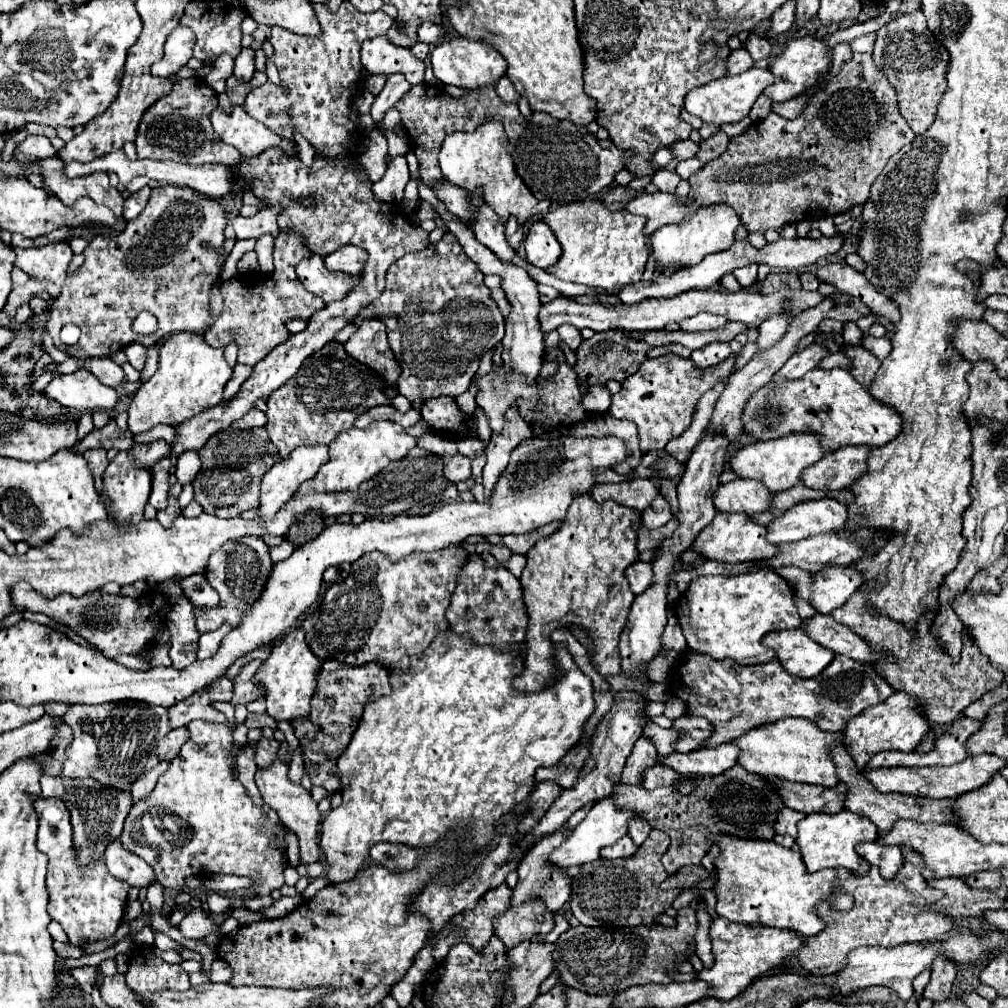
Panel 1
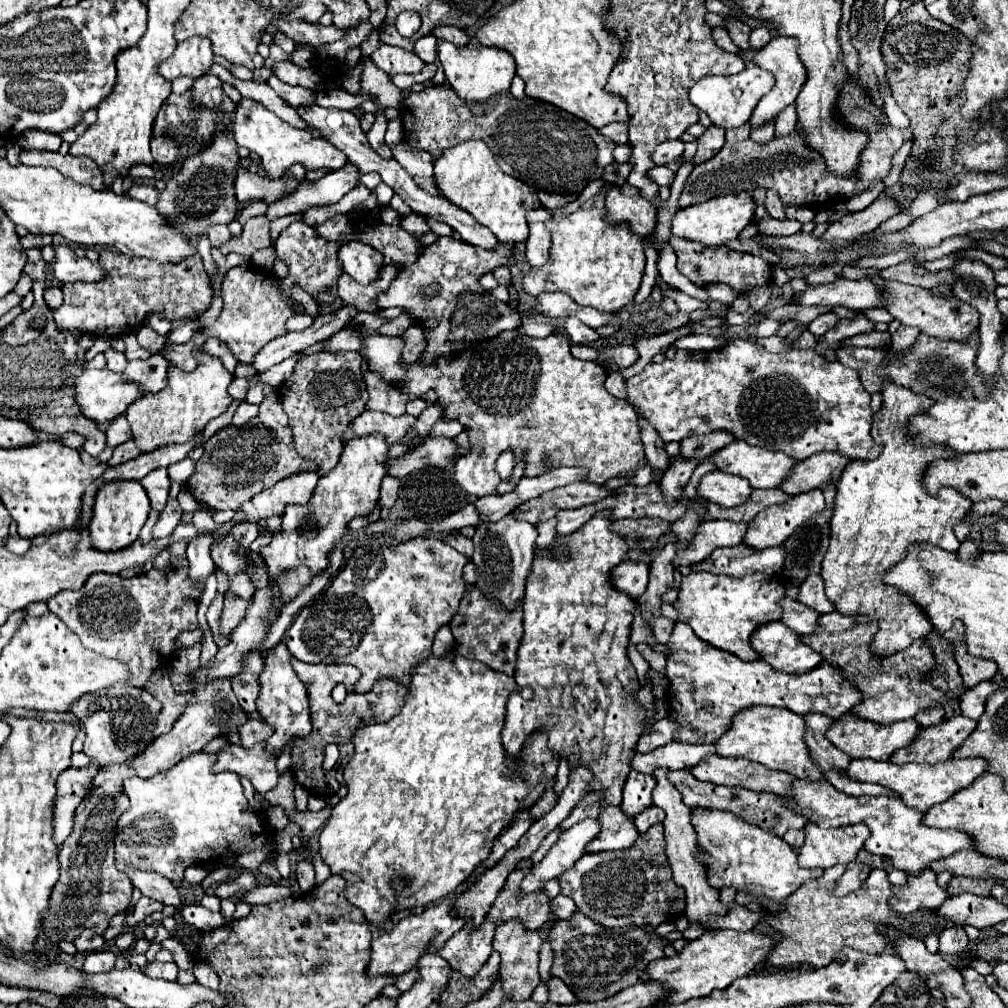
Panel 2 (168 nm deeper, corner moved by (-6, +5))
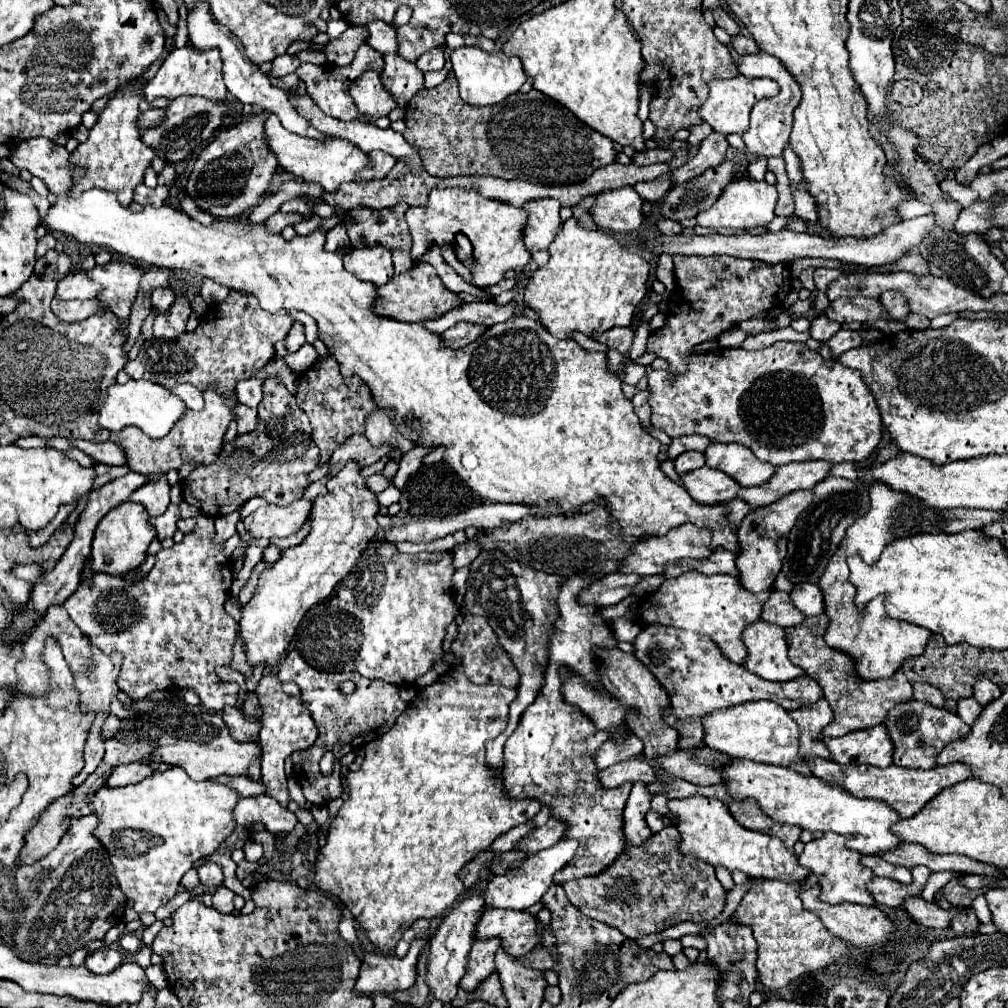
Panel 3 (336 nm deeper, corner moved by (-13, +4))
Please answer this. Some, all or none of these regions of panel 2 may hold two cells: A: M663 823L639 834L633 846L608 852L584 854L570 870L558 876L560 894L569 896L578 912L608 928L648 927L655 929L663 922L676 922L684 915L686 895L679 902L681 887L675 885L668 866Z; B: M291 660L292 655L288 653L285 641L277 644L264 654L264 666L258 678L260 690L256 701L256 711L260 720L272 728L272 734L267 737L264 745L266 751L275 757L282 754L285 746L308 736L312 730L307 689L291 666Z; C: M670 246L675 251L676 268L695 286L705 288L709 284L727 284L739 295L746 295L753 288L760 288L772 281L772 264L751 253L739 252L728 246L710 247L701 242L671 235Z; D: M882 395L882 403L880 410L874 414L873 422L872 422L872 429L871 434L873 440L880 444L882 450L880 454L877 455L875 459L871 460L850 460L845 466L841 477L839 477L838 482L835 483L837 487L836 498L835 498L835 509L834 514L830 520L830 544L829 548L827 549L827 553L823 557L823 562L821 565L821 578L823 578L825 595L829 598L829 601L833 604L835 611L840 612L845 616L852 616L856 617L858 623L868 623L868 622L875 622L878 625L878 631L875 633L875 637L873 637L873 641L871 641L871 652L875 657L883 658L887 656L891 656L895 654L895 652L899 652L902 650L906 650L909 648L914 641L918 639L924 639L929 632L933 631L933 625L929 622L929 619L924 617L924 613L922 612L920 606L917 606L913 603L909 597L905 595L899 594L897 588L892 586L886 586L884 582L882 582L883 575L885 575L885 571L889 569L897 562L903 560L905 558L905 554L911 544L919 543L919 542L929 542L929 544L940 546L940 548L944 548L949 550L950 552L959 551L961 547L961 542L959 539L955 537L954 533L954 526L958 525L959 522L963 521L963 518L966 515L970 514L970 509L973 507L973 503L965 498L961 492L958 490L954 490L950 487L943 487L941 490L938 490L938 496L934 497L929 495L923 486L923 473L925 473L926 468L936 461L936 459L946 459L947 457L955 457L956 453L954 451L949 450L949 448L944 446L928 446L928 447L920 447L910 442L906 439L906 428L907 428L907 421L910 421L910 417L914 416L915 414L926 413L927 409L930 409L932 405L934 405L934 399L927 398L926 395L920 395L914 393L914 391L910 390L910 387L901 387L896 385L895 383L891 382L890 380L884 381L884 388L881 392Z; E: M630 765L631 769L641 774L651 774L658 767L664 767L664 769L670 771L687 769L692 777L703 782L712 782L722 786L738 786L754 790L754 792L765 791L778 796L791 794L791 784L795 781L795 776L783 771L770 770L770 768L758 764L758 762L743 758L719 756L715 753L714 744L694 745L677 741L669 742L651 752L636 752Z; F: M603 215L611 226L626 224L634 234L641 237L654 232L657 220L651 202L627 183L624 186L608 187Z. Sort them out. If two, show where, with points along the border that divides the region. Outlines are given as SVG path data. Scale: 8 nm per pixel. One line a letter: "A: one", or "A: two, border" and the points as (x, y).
A: one
B: one
C: one
D: one
E: two, border (715, 754), (711, 753), (687, 769)
F: one

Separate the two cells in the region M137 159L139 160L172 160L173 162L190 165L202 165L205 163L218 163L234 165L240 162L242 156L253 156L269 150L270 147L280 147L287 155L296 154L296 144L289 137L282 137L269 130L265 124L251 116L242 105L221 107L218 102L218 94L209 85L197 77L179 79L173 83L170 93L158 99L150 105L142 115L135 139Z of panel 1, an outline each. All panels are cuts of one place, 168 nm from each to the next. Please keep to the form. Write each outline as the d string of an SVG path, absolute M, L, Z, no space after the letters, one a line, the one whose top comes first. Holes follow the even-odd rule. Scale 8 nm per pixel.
M197 77L179 79L173 83L170 93L150 105L142 115L135 139L137 159L172 160L190 165L218 163L234 165L242 155L233 146L218 139L212 127L210 114L219 106L218 94Z
M242 105L217 106L210 114L210 120L218 139L233 146L245 158L259 155L270 147L280 147L290 156L296 154L295 142L269 130Z

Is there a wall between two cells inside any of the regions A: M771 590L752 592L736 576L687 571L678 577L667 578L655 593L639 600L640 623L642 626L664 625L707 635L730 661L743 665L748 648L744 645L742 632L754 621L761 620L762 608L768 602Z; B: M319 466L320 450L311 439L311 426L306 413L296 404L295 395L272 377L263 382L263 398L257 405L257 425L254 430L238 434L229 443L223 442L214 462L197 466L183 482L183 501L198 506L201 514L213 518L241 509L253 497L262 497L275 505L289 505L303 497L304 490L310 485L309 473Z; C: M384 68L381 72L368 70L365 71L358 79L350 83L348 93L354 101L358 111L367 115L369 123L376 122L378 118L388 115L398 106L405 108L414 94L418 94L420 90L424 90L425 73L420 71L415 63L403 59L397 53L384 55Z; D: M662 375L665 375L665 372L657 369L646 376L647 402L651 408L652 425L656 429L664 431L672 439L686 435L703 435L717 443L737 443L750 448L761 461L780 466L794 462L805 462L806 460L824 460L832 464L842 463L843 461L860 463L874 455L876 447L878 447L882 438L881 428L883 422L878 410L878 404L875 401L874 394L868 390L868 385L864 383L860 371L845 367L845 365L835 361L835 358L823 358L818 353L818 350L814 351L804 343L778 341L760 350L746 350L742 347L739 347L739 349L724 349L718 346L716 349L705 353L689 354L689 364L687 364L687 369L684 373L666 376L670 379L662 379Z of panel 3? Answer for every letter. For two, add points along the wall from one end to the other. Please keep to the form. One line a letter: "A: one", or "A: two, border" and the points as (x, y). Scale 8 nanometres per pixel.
A: one
B: one
C: two, border (381, 72), (381, 82), (399, 105)
D: one

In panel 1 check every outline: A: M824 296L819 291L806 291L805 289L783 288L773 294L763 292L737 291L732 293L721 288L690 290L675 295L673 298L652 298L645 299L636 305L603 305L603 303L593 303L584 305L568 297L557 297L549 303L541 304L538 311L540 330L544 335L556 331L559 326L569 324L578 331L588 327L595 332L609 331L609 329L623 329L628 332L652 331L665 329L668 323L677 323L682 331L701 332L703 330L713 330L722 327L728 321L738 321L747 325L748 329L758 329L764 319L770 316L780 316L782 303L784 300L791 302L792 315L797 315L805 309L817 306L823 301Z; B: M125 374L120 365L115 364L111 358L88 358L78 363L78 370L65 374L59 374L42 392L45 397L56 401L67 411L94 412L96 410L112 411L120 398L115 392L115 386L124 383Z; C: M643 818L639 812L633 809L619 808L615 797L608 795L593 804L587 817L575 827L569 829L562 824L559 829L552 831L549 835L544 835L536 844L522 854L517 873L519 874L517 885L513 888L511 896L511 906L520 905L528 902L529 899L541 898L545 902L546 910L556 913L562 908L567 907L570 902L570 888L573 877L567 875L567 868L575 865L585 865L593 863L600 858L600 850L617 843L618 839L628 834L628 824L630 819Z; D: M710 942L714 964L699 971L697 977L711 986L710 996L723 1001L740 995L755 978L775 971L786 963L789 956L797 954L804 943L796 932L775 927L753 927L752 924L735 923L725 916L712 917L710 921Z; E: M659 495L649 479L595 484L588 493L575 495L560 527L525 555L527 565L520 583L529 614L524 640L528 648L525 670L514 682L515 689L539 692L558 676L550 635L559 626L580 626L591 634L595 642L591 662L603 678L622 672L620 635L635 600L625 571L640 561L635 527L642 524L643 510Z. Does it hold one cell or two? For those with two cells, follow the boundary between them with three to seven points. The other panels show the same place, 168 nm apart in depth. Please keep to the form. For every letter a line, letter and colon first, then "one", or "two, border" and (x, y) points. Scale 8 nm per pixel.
A: two, border (728, 320), (722, 315), (702, 311), (678, 323)
B: two, border (78, 370), (89, 370), (101, 382), (113, 388)
C: two, border (572, 829), (565, 840), (548, 857), (550, 862), (566, 868)
D: one
E: two, border (588, 491), (598, 502), (613, 499), (626, 506), (637, 508), (641, 512)

